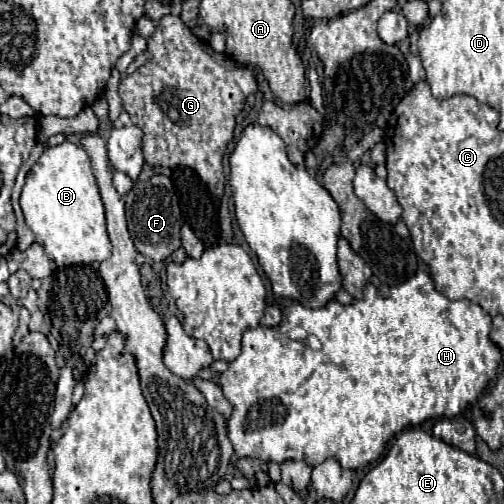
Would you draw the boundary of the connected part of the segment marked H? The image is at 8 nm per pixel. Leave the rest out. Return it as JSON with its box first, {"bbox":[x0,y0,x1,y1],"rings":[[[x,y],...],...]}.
{"bbox":[219,272,501,470],"rings":[[[417,272],[413,278],[393,288],[389,286],[377,288],[373,284],[367,284],[363,290],[363,300],[353,300],[353,304],[349,306],[343,306],[337,300],[333,300],[325,308],[311,310],[299,302],[293,302],[285,310],[283,322],[279,326],[273,326],[273,328],[257,326],[253,330],[243,332],[241,354],[229,364],[229,368],[219,378],[219,386],[225,398],[233,404],[233,414],[227,420],[227,436],[231,438],[233,450],[239,458],[255,458],[261,462],[277,462],[277,464],[283,464],[287,460],[303,460],[309,466],[317,466],[325,458],[335,458],[339,460],[343,468],[349,468],[349,470],[365,468],[367,464],[375,462],[383,454],[385,444],[403,428],[419,426],[421,422],[431,420],[431,418],[441,418],[441,416],[453,418],[465,412],[465,408],[485,392],[487,384],[495,378],[497,366],[501,362],[501,350],[489,340],[491,316],[485,314],[481,306],[473,304],[471,300],[455,300],[455,302],[447,300],[443,294],[435,290],[431,276],[425,272]]]}

